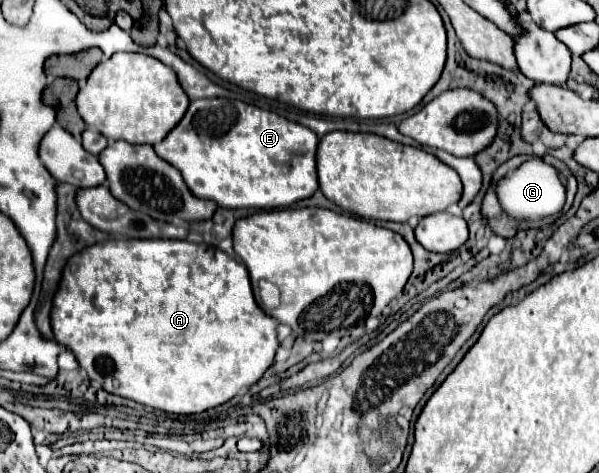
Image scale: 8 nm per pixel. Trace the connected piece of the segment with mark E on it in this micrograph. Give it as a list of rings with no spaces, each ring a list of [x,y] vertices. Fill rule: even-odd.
[[[197,99],[189,103],[179,125],[175,125],[173,133],[167,133],[163,141],[153,145],[155,153],[177,167],[183,175],[185,185],[195,197],[215,201],[219,207],[227,209],[277,209],[289,207],[301,199],[311,197],[317,189],[317,169],[315,169],[315,153],[317,153],[317,135],[285,117],[279,117],[271,111],[259,109],[255,105],[247,105],[237,99]]]

